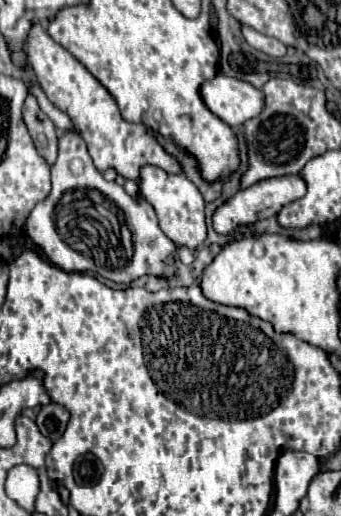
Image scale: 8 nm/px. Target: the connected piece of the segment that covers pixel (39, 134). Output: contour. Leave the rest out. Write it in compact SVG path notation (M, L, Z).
M33 94L27 96L25 106L23 106L23 120L29 128L29 134L37 146L37 152L53 164L57 158L57 134L55 134L55 124L49 120L49 116L39 108L37 100Z

